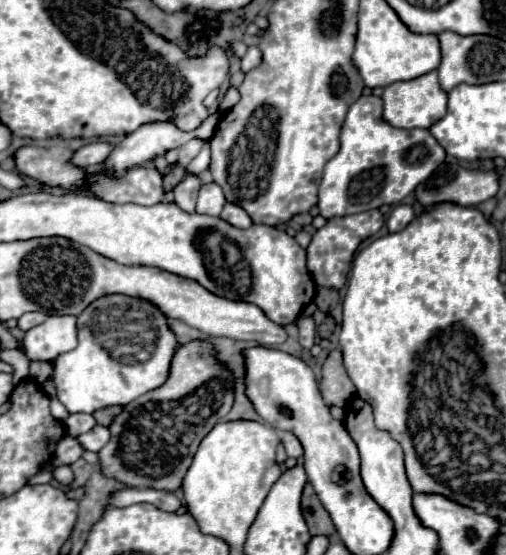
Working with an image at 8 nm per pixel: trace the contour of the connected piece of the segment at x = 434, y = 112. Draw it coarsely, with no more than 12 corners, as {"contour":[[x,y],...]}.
{"contour":[[437,71],[385,87],[383,119],[431,127],[447,113]]}

